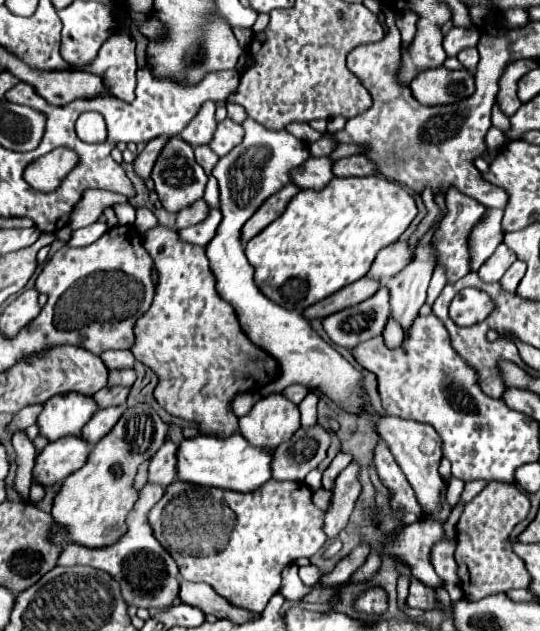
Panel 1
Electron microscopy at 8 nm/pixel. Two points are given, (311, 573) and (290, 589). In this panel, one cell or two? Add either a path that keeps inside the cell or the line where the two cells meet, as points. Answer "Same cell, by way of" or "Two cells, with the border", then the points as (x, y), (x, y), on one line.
Two cells, with the border (298, 567), (298, 575), (301, 577), (301, 580), (305, 583), (305, 586), (313, 587)

